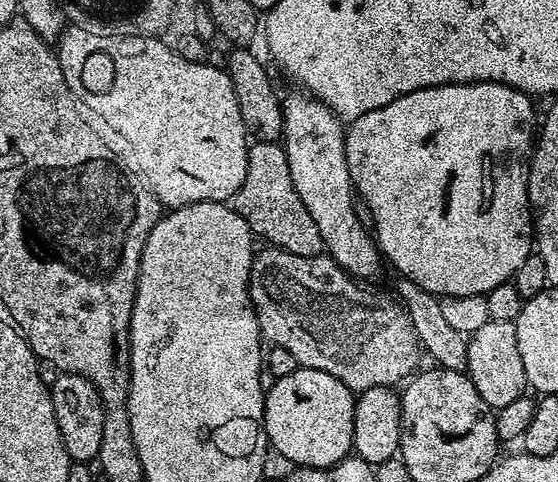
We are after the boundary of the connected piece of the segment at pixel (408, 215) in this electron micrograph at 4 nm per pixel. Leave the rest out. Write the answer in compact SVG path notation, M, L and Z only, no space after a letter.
M472 81L462 85L440 85L411 91L359 119L348 122L345 130L345 154L347 171L356 196L371 207L375 226L377 248L398 270L400 276L419 283L428 293L441 297L451 295L484 295L495 287L506 284L514 273L519 271L523 259L531 255L535 245L535 218L529 203L529 162L533 156L535 144L535 121L533 125L534 98L510 85L494 81Z

